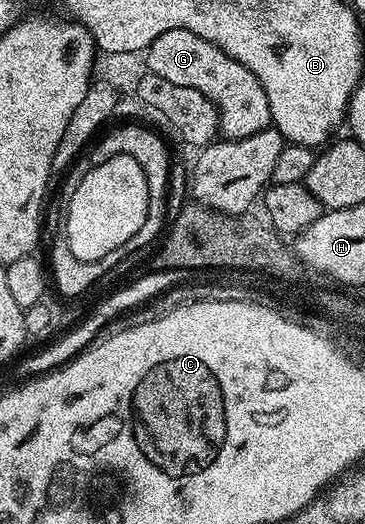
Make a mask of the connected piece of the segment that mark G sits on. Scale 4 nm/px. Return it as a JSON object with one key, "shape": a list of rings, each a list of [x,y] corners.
{"shape":[[[173,28],[169,32],[161,32],[157,40],[145,52],[147,58],[146,69],[150,73],[161,76],[161,80],[169,80],[169,84],[181,84],[185,88],[197,88],[219,110],[219,134],[224,139],[248,138],[257,132],[268,129],[271,126],[271,113],[269,112],[269,100],[265,96],[265,88],[261,88],[261,80],[245,64],[233,60],[221,48],[201,40],[193,32],[185,28]]]}

